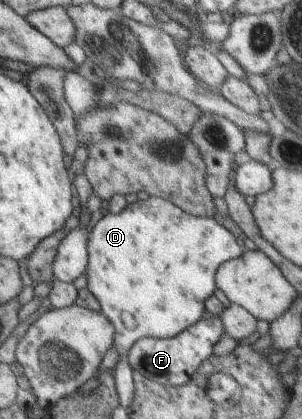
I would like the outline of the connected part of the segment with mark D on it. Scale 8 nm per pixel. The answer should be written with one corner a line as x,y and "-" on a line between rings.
151,196
145,201
138,200
136,203
127,205
121,213
107,213
103,219
101,219
97,225
93,228
93,231
88,235
87,243
88,251
88,269
86,270
86,277
88,278
87,288
89,292
97,299
100,306
100,312
105,315
105,318
113,325
114,337
112,345
121,357
126,357
131,347
139,340
145,337
151,338
173,338
179,333
182,333
185,329
198,323
206,313
207,299
214,295
216,290
216,272
217,269
225,264
227,261
237,259
243,255
237,238
233,236
223,227
219,225
212,217
195,217
192,214
187,214
185,211
176,207
172,202
165,201
161,197

